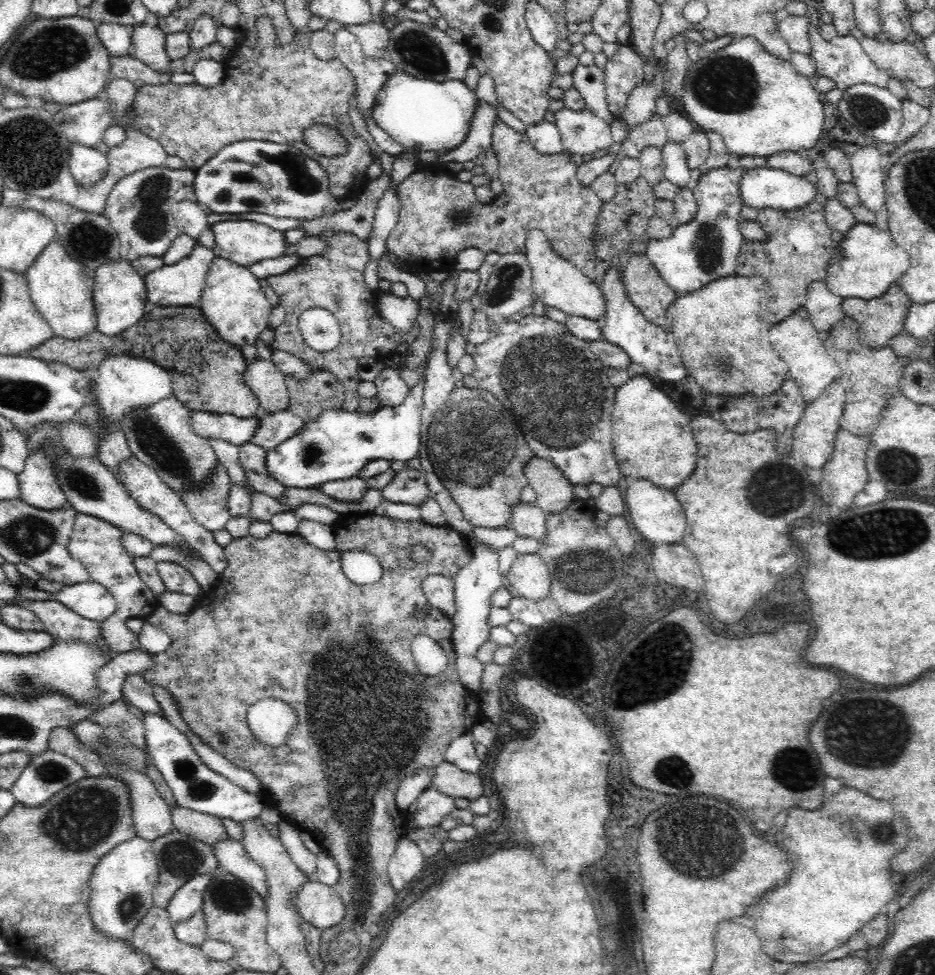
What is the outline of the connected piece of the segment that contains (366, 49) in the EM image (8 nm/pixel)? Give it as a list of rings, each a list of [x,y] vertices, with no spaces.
[[[372,21],[367,25],[344,24],[343,27],[357,38],[364,56],[377,59],[386,51],[390,30],[385,25]]]

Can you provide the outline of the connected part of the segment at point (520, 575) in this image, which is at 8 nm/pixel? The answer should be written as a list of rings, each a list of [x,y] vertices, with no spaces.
[[[517,553],[504,581],[515,595],[540,600],[549,595],[551,578],[538,553]]]

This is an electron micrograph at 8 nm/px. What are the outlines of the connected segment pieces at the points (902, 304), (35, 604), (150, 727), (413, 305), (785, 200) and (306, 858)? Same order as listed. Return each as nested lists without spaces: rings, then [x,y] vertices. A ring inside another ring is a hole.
[[[892,284],[882,296],[870,300],[843,299],[841,308],[845,316],[852,317],[859,324],[860,341],[870,348],[882,348],[905,330],[905,318],[911,307],[911,300],[898,284]]]
[[[64,598],[26,601],[23,606],[40,617],[40,620],[44,622],[44,630],[56,638],[61,638],[66,642],[81,640],[89,644],[102,638],[101,625],[98,625],[98,621],[76,615],[65,605]]]
[[[145,714],[143,723],[145,726],[144,745],[146,745],[144,749],[146,749],[148,757],[152,759],[154,767],[162,773],[176,804],[180,807],[212,814],[220,819],[230,818],[240,824],[243,821],[259,817],[262,810],[269,805],[262,795],[246,792],[231,780],[210,770],[199,759],[189,738],[166,721],[165,717]]]
[[[392,293],[377,296],[377,309],[382,319],[386,319],[396,330],[408,332],[419,312],[419,303],[412,297],[398,298]]]
[[[768,167],[745,170],[740,181],[743,203],[758,209],[799,209],[813,200],[816,193],[814,184],[803,176]]]
[[[287,820],[280,822],[278,829],[280,830],[278,840],[283,845],[288,857],[290,857],[290,861],[292,861],[302,873],[314,873],[316,856],[303,844],[299,836],[300,832]]]

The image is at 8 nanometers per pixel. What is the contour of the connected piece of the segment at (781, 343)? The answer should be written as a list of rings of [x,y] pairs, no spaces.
[[[805,306],[797,308],[792,316],[770,328],[770,342],[782,356],[781,360],[788,365],[788,374],[799,384],[803,399],[808,403],[820,397],[823,390],[841,373],[840,367],[828,355],[823,344],[823,335],[814,328]]]

